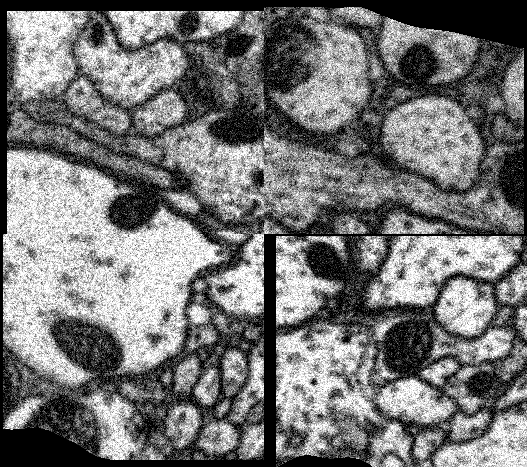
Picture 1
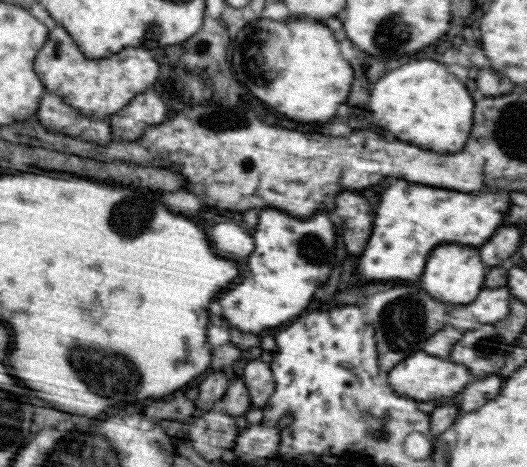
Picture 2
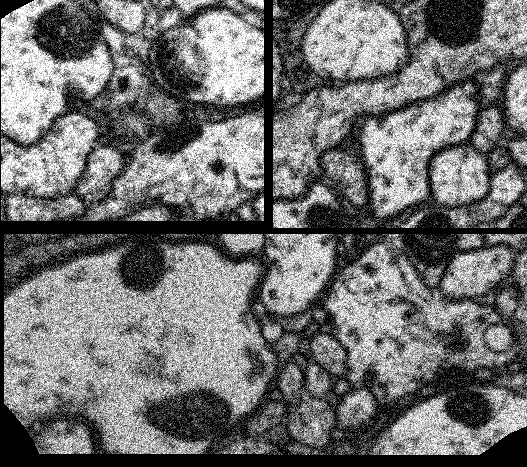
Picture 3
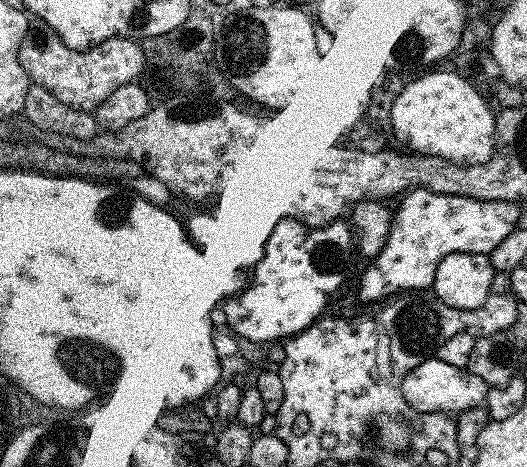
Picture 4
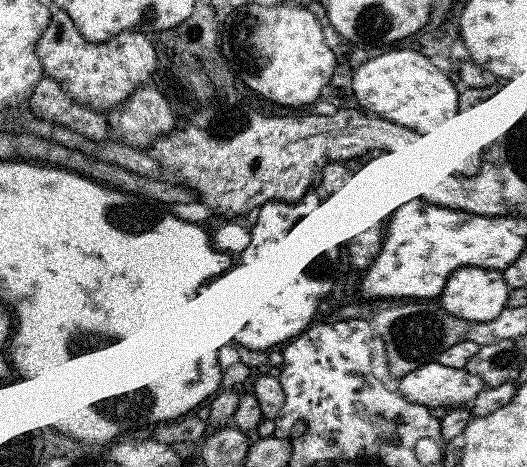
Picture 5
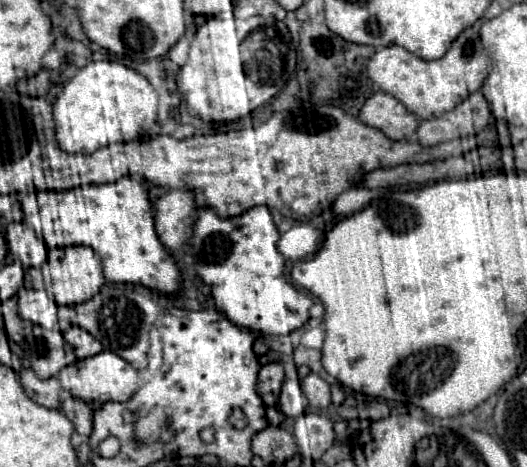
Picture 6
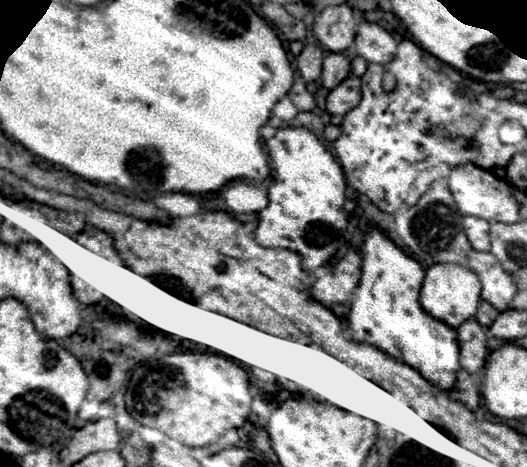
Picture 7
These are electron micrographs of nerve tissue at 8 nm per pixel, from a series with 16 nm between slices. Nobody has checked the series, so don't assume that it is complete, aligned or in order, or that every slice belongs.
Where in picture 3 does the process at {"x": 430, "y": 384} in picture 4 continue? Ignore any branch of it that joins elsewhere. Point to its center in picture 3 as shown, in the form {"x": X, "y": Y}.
{"x": 473, "y": 274}

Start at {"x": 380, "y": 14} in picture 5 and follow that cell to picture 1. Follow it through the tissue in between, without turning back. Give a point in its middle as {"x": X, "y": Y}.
{"x": 430, "y": 46}

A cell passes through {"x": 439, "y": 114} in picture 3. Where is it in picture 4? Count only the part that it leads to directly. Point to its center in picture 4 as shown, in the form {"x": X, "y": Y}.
{"x": 427, "y": 229}

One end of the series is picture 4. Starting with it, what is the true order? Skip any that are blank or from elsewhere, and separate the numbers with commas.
4, 6, 1, 7, 5, 2, 3

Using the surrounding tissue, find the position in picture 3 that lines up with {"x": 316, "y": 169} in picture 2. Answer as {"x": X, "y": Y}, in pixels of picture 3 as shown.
{"x": 289, "y": 147}

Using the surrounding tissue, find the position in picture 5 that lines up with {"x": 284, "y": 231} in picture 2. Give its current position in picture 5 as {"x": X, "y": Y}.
{"x": 279, "y": 221}

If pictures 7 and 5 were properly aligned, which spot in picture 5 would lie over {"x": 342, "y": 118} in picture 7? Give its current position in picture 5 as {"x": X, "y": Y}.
{"x": 277, "y": 376}

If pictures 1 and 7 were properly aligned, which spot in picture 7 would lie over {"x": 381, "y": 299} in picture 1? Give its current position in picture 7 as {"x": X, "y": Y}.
{"x": 381, "y": 241}

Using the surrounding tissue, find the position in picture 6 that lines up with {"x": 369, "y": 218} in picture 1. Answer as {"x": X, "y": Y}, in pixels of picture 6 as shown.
{"x": 157, "y": 193}

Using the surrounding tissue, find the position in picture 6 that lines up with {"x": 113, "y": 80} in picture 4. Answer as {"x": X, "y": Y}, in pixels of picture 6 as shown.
{"x": 398, "y": 88}

